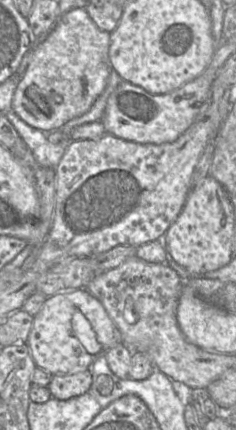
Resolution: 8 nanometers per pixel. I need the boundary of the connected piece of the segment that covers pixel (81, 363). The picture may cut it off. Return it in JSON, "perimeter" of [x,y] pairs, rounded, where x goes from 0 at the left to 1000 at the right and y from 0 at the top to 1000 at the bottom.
{"perimeter":[[[369,672],[267,674],[199,691],[174,721],[144,735],[136,765],[110,795],[157,853],[225,872],[288,870],[377,858],[415,833],[517,795],[517,781],[436,707]]]}

